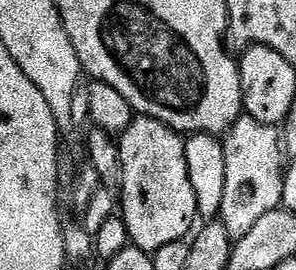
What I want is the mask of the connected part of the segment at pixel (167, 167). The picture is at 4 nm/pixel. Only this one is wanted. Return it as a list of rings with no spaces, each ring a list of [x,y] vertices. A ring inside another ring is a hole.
[[[136,114],[117,142],[124,173],[121,218],[129,229],[131,243],[153,253],[161,245],[184,242],[192,234],[199,214],[185,165],[184,136],[153,117]]]

